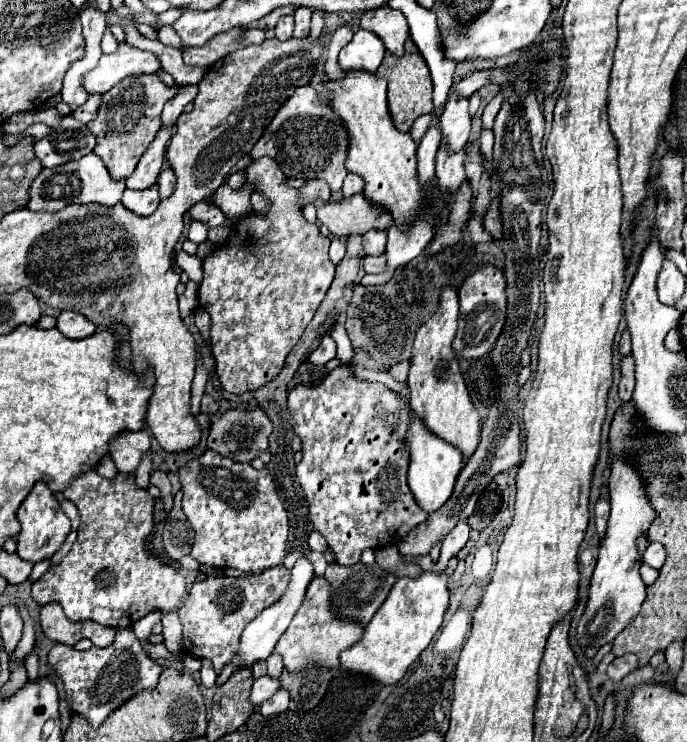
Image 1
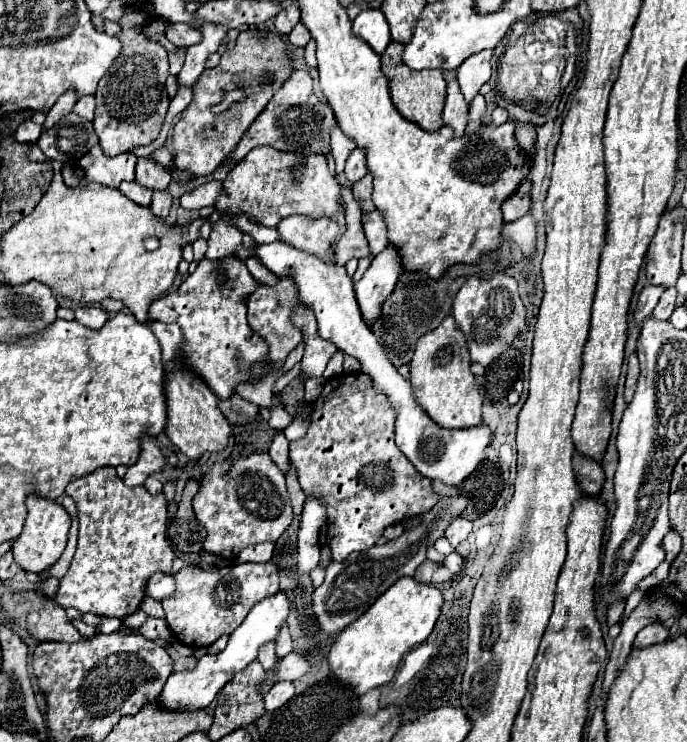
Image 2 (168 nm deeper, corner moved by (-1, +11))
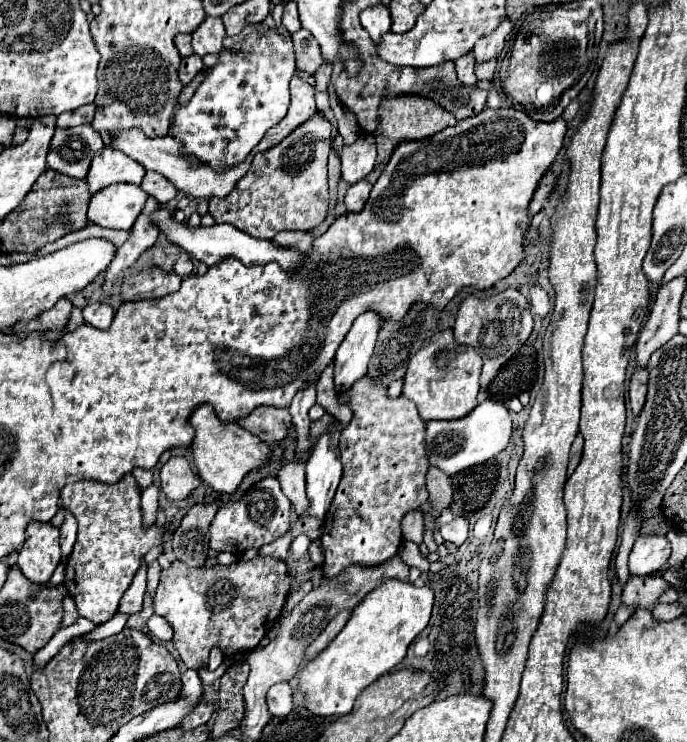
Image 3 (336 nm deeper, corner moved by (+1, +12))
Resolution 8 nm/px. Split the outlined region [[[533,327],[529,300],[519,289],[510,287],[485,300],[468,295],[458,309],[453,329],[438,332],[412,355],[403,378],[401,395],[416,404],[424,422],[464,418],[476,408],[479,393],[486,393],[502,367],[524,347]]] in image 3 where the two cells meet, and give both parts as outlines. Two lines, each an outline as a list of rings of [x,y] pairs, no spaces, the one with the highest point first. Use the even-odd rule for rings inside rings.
[[[508,288],[485,300],[468,295],[456,315],[453,334],[455,342],[462,347],[471,347],[483,360],[479,378],[481,391],[486,393],[492,380],[504,365],[524,347],[534,327],[534,318],[529,300],[519,289]]]
[[[453,329],[435,334],[410,358],[403,378],[402,396],[416,404],[424,420],[446,421],[464,418],[478,404],[481,391],[479,378],[483,360],[475,349],[455,342]]]

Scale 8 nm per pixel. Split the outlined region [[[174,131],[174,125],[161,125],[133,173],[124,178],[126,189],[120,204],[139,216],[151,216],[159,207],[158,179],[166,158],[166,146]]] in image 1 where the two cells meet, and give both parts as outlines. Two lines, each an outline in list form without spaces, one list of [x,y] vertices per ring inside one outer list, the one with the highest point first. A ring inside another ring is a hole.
[[[161,125],[155,135],[155,139],[141,155],[135,170],[124,178],[126,189],[147,190],[158,185],[158,179],[162,172],[162,164],[166,158],[166,146],[175,131],[174,125]]]
[[[158,185],[147,188],[147,190],[125,189],[120,204],[139,216],[151,216],[159,207]]]

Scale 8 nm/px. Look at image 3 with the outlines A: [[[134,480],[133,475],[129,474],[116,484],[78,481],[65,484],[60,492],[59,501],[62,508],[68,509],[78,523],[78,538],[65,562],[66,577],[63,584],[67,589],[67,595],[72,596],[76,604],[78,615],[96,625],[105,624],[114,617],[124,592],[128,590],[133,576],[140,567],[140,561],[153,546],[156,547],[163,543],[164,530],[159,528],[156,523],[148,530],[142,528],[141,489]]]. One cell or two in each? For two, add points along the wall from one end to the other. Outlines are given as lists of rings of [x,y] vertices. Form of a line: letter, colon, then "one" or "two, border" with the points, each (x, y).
A: one

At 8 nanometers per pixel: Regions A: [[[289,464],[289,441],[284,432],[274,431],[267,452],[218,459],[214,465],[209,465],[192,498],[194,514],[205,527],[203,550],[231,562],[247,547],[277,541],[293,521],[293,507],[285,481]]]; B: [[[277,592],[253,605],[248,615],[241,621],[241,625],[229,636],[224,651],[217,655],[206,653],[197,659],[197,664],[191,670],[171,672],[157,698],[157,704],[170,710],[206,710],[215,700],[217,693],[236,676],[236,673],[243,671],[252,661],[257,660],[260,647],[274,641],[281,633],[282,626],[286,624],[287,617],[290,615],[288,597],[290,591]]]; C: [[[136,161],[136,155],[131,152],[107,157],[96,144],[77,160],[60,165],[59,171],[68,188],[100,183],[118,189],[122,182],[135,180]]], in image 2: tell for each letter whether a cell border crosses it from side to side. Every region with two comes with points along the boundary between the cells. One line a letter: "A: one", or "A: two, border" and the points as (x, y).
A: two, border (267, 451), (267, 455), (284, 474)
B: one
C: one

